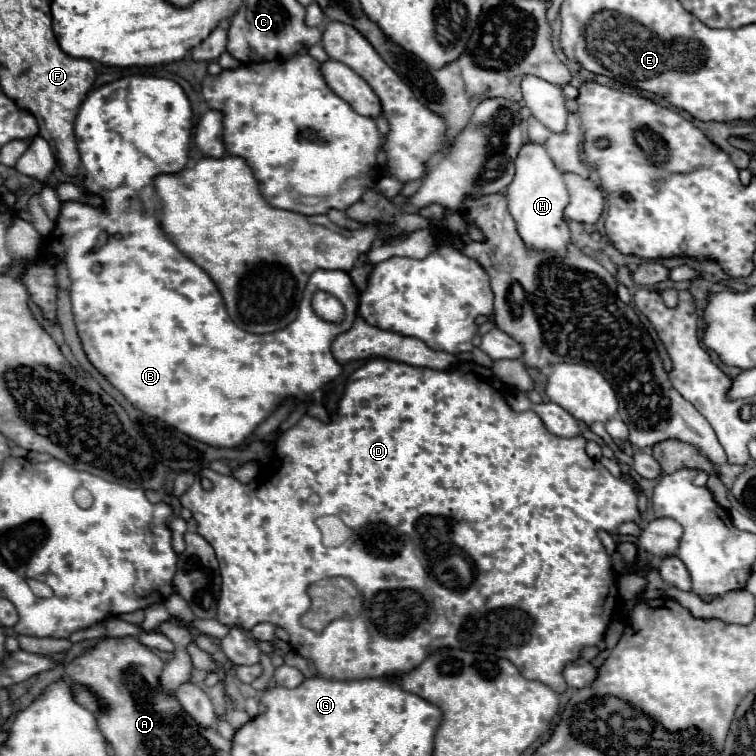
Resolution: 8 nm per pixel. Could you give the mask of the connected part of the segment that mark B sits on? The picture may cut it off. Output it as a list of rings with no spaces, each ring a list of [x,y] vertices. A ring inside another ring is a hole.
[[[126,76],[92,92],[84,100],[76,116],[76,142],[84,168],[82,190],[100,196],[102,206],[64,202],[56,226],[42,240],[38,262],[32,266],[24,266],[24,272],[20,272],[18,278],[26,286],[32,302],[44,312],[44,318],[56,320],[56,298],[52,298],[52,308],[42,306],[42,276],[56,276],[54,268],[64,262],[72,280],[70,296],[74,322],[82,348],[92,366],[116,390],[120,390],[134,408],[166,422],[168,426],[174,426],[194,440],[210,446],[234,448],[242,444],[286,396],[294,396],[298,400],[310,398],[310,412],[326,422],[328,412],[320,404],[320,386],[328,384],[342,372],[342,366],[334,360],[330,352],[330,344],[340,332],[346,332],[354,324],[358,290],[346,272],[316,270],[306,284],[298,318],[294,320],[294,324],[290,324],[290,328],[284,328],[282,332],[274,332],[270,336],[254,336],[240,330],[228,318],[224,300],[216,284],[206,272],[202,272],[202,268],[198,268],[190,258],[178,252],[178,248],[168,240],[158,222],[160,206],[156,204],[154,178],[162,172],[182,172],[182,168],[186,166],[192,128],[190,118],[192,108],[184,90],[168,78]],[[316,290],[324,290],[344,304],[346,320],[342,324],[324,322],[312,312],[310,300]]]

